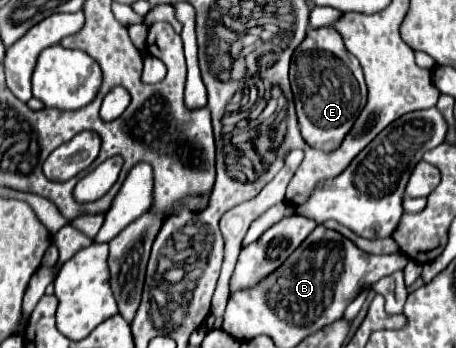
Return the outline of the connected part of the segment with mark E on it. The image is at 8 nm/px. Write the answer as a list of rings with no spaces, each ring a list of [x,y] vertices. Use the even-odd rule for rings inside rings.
[[[335,28],[309,30],[307,38],[299,44],[291,58],[289,78],[303,140],[317,150],[333,152],[341,146],[359,112],[367,104],[367,84],[359,60],[349,54]]]

